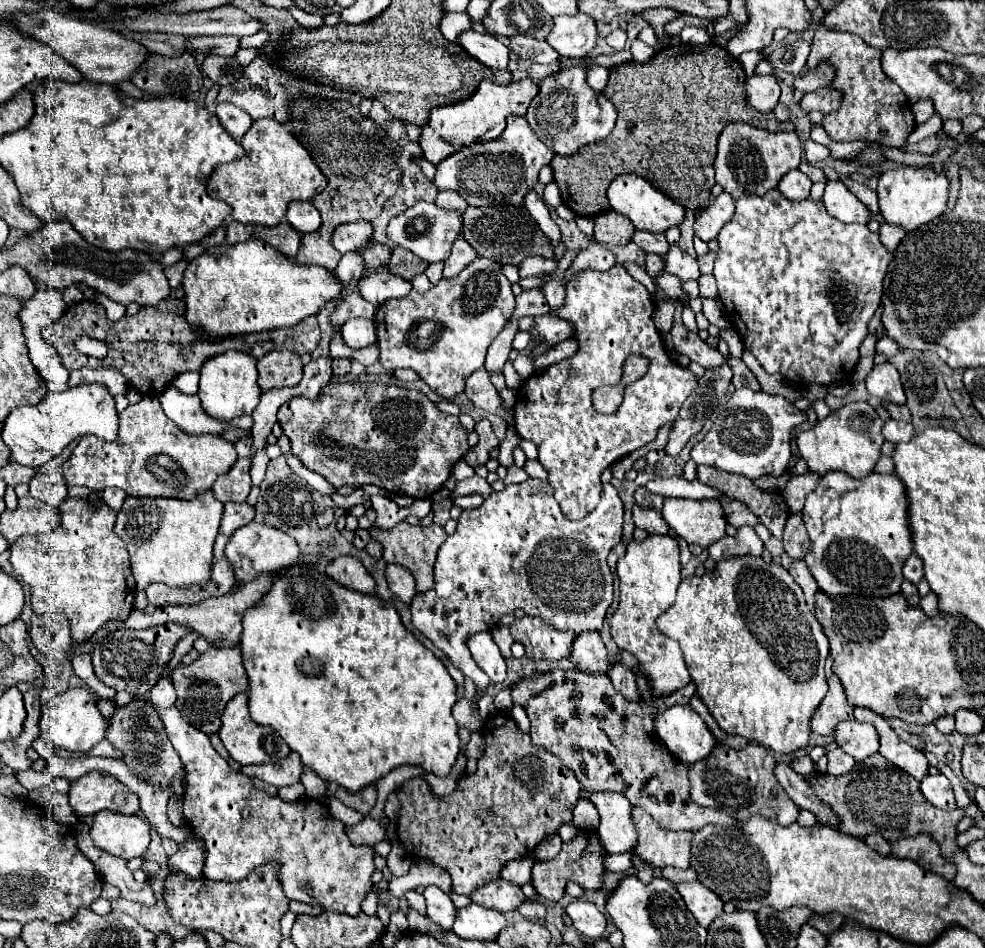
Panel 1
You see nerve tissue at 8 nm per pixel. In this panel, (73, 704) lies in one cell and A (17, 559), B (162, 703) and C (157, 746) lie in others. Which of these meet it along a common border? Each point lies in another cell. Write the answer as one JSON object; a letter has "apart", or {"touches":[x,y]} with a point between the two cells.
{"A":"apart","B":"apart","C":{"touches":[106,730]}}

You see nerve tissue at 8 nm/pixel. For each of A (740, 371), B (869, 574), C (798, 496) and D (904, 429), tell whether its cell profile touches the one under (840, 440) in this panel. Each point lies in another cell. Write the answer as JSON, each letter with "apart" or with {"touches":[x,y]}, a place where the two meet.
{"A":"apart","B":{"touches":[847,474]},"C":{"touches":[814,472]},"D":{"touches":[881,431]}}

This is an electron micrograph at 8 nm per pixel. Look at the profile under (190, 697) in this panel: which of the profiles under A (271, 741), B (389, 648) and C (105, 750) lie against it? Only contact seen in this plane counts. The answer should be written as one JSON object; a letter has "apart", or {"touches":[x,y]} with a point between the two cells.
{"A":{"touches":[225,707]},"B":{"touches":[244,668]},"C":"apart"}

